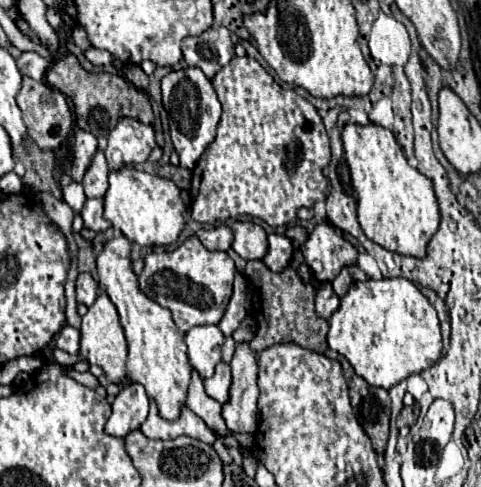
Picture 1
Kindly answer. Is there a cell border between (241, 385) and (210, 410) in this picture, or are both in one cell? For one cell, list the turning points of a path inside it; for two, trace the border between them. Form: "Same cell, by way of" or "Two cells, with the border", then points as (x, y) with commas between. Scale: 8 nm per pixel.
Two cells, with the border (222, 404), (221, 414), (224, 418), (226, 427), (229, 429), (229, 431)

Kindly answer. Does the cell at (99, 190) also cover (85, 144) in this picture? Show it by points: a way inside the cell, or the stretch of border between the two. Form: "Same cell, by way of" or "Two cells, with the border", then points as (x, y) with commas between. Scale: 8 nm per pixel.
Two cells, with the border (82, 182), (96, 151), (99, 149)

